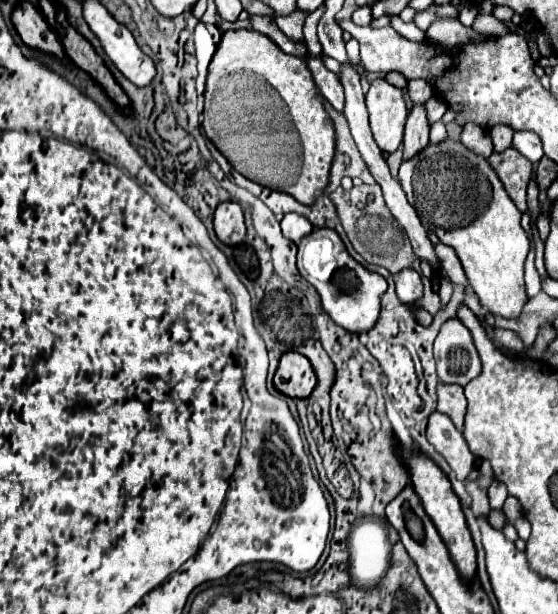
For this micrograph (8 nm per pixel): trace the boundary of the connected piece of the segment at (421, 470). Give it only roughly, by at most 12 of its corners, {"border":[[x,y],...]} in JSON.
{"border":[[400,450],[452,562],[470,582],[476,548],[460,500],[424,454]]}

